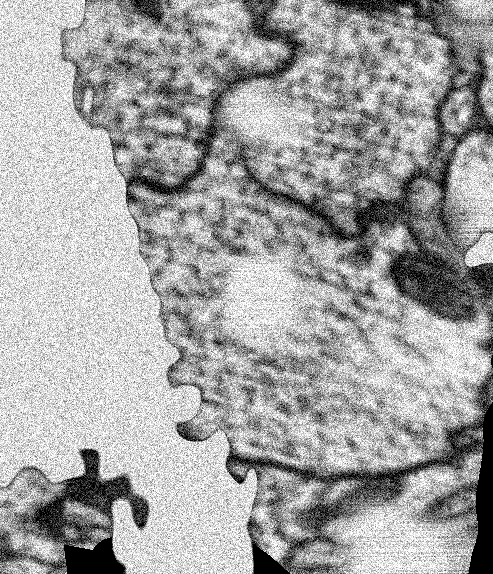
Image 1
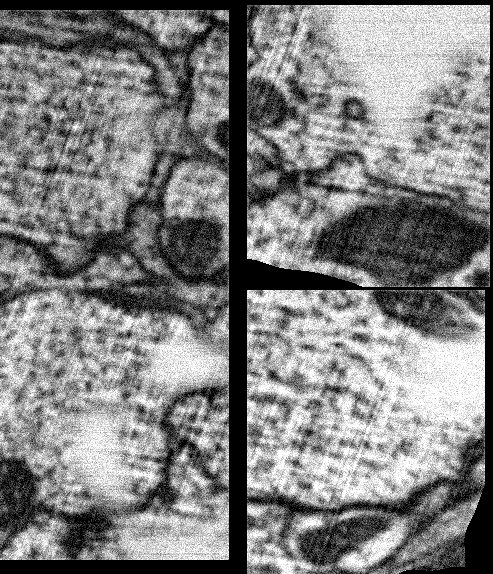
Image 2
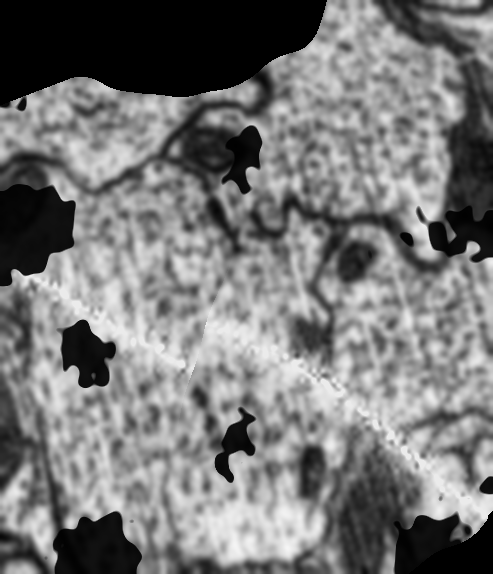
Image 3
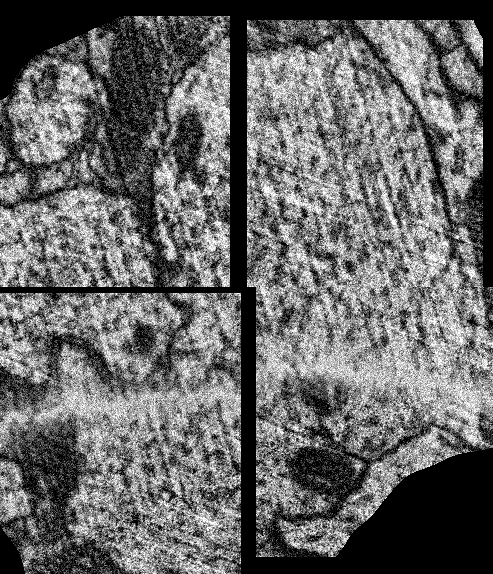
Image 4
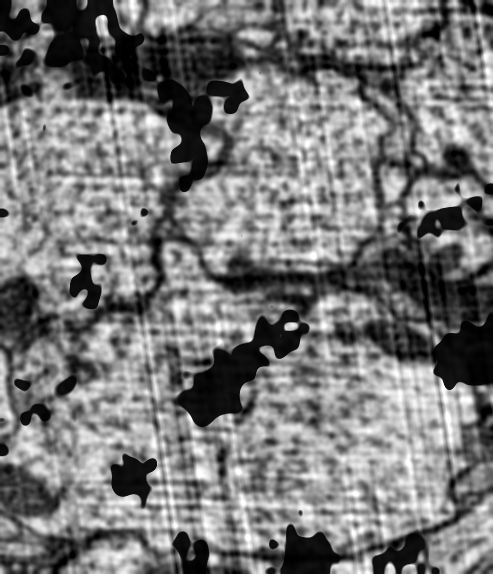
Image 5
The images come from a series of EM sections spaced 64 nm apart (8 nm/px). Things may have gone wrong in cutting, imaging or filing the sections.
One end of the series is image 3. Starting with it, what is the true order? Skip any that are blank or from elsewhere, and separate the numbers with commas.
3, 4, 5, 1, 2

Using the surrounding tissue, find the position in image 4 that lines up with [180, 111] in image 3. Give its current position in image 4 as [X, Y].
[345, 508]

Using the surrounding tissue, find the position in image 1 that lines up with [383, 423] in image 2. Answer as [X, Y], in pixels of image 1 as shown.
[384, 402]

